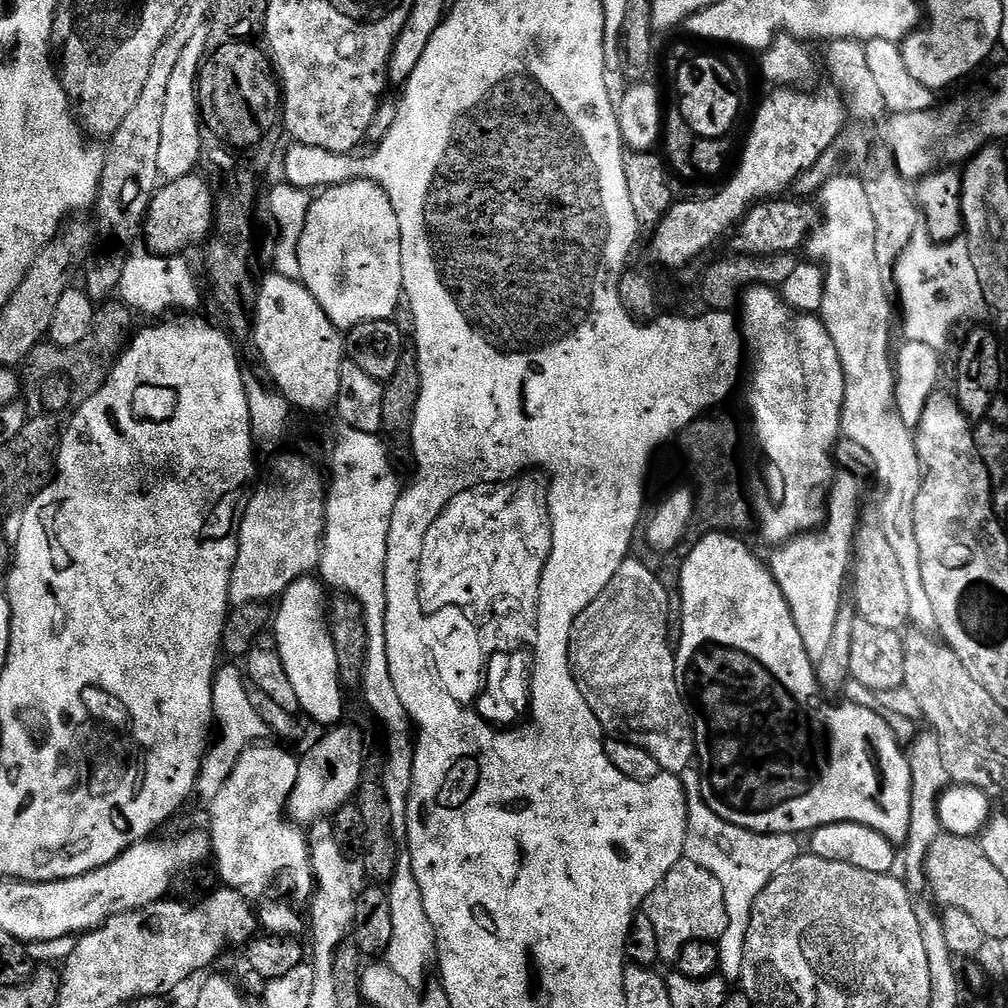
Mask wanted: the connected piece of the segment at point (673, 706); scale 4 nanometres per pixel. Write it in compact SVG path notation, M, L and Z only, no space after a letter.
M635 558L624 560L622 566L618 566L614 578L610 578L606 590L602 590L602 594L598 594L598 598L594 598L594 602L590 602L590 606L586 606L586 610L582 610L578 618L574 618L574 626L570 630L570 642L568 643L568 660L572 663L572 677L576 679L578 690L582 690L582 698L586 698L590 710L594 710L605 733L615 734L629 744L641 748L646 754L650 754L650 758L658 762L661 773L684 774L691 764L693 767L696 760L696 730L693 713L690 711L690 705L676 675L674 648L673 645L668 645L668 592L656 581L655 574L642 561L635 560Z

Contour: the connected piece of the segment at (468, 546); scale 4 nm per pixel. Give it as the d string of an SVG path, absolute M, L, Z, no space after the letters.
M528 476L525 480L512 480L493 492L485 490L469 490L458 494L442 510L442 514L430 526L426 534L426 542L422 542L422 562L420 563L420 607L425 612L441 612L447 608L459 608L469 613L476 622L476 627L481 633L488 636L517 636L524 640L528 648L533 647L537 642L537 606L540 598L541 576L544 573L546 562L549 560L550 550L553 544L552 520L549 517L547 504L547 491L545 485L541 485L534 477Z

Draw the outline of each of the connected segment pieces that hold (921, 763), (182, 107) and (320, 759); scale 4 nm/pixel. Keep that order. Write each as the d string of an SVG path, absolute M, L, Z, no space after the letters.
M924 728L917 736L913 748L910 748L911 774L912 774L912 797L910 798L910 830L906 834L902 845L902 860L904 856L904 872L902 871L902 879L908 885L908 892L914 898L920 896L927 897L928 879L926 878L926 854L930 854L930 846L934 846L934 842L942 835L940 819L938 818L940 795L944 789L949 787L950 778L945 768L945 763L941 760L941 747L938 743L938 734L935 729Z
M202 31L187 43L186 50L170 77L167 91L166 114L163 117L162 142L159 143L158 170L165 181L177 180L183 176L193 175L197 171L196 163L200 160L200 128L202 132L202 117L200 115L200 101L198 99L198 77L200 75L200 61L204 59L204 50L208 47L207 31Z
M336 726L331 729L329 736L324 736L308 753L304 760L299 761L300 769L294 790L288 799L286 815L293 824L297 826L311 826L318 820L331 817L337 810L343 808L355 797L359 790L360 781L365 779L364 772L364 736L356 728L344 728L345 726Z

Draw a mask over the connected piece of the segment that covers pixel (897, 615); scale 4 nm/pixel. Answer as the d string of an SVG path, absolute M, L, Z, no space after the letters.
M868 524L859 529L855 536L854 547L854 576L856 572L856 581L851 581L850 590L856 595L855 611L859 619L870 622L870 626L878 626L881 630L890 630L891 632L900 632L901 629L909 623L910 614L910 594L906 591L906 578L902 574L902 566L898 566L898 556L890 547L890 542L886 538L883 527Z

